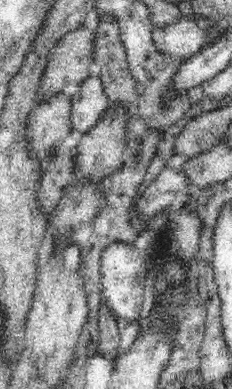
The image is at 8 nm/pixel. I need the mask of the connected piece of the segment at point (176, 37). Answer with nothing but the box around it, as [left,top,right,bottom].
[152,17,206,59]

